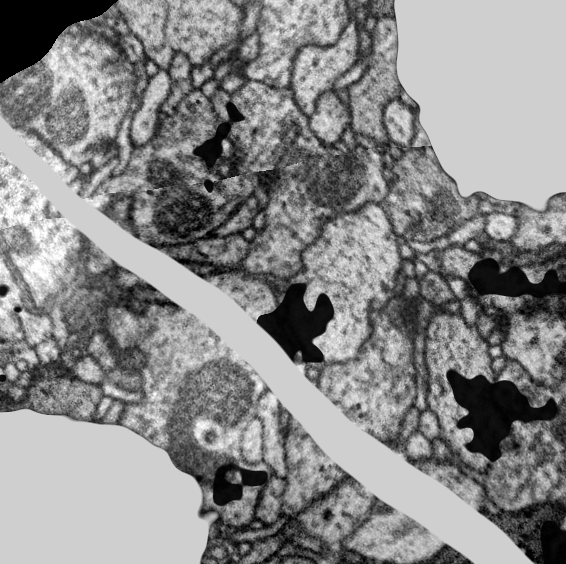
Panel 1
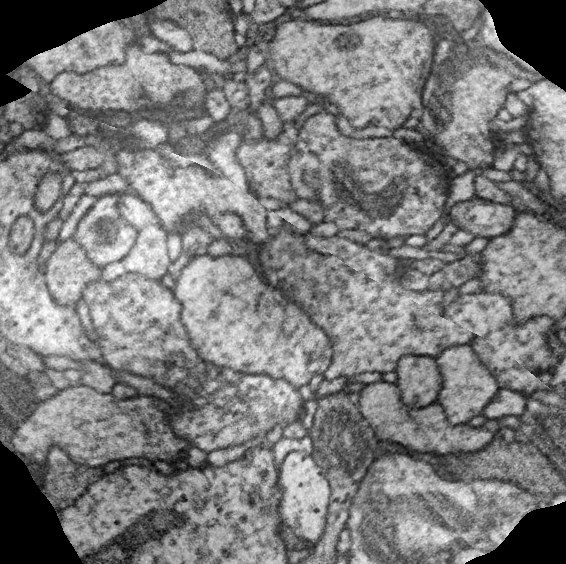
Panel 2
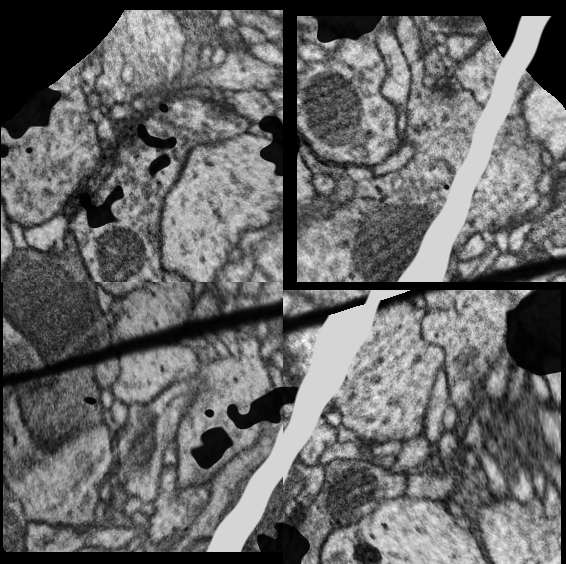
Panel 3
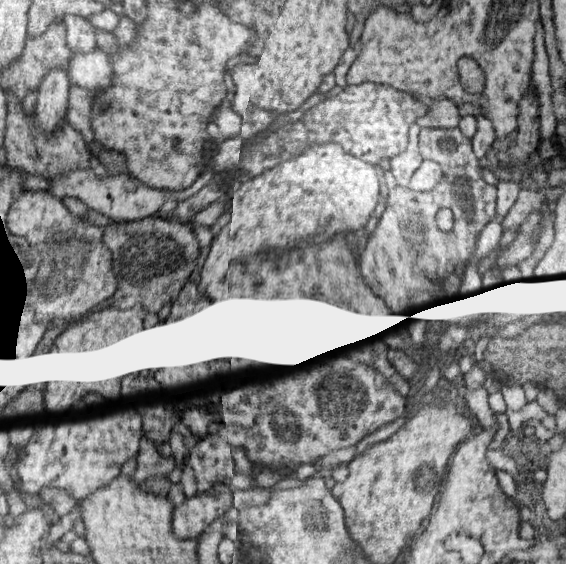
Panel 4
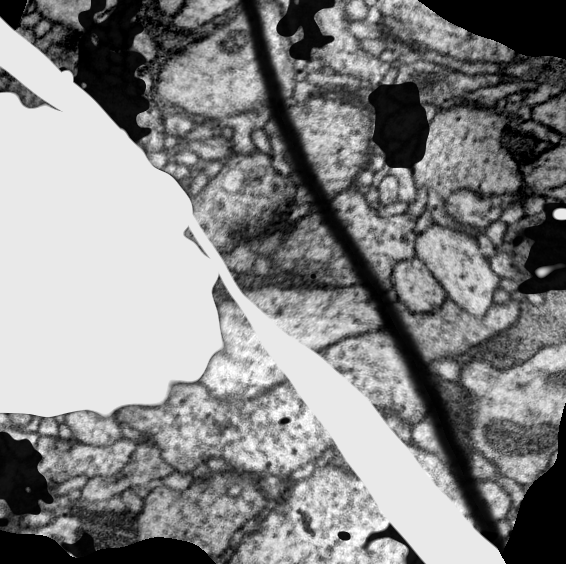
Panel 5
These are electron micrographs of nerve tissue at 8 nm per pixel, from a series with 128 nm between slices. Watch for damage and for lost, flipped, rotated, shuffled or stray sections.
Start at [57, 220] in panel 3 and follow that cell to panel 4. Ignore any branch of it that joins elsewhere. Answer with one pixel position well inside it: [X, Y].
[119, 195]

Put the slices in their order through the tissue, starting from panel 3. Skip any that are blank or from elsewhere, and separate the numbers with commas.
3, 5, 2, 4, 1

